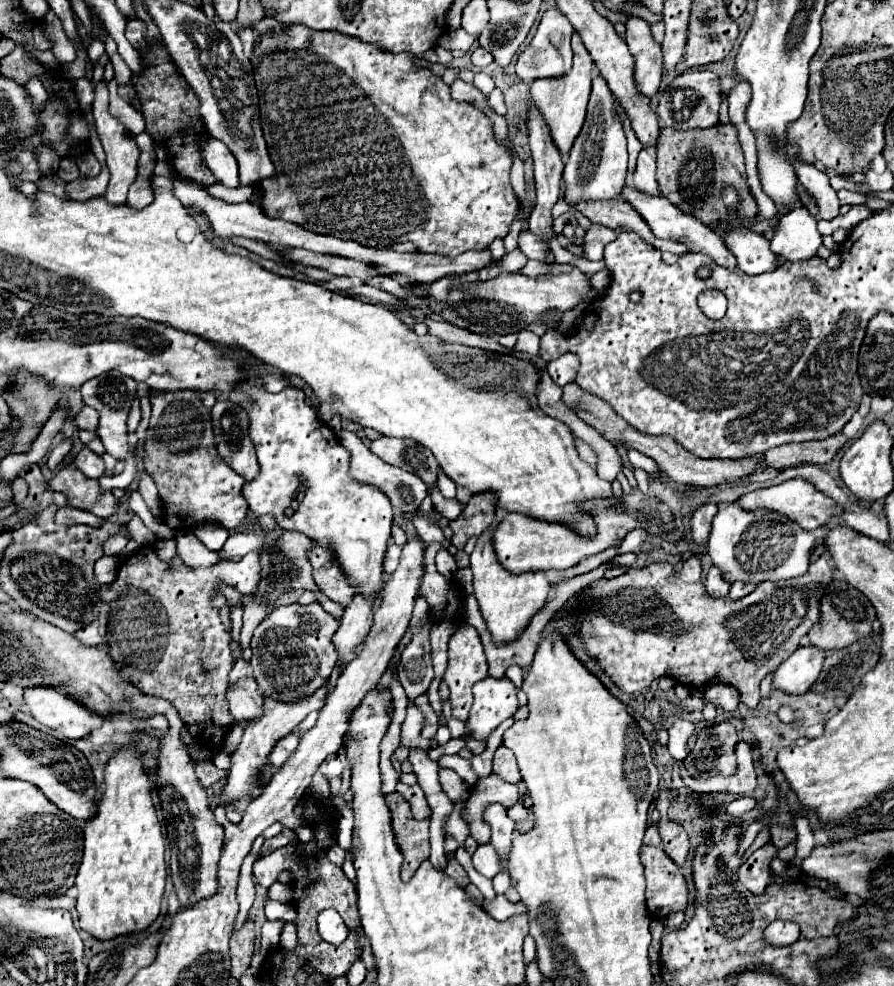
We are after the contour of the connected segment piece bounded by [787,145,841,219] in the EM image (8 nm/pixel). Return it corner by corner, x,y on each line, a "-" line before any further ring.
787,145
787,155
793,161
793,167
797,171
797,179
801,183
801,187
811,195
815,207
819,209
819,217
821,219
833,219
833,217
837,217
839,209
841,209
841,203
837,199
835,189
829,183
827,173
821,171
821,169
817,169
817,167
813,167
813,165
797,161
793,145

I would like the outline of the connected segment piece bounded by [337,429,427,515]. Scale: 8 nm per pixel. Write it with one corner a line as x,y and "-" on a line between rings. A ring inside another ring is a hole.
341,429
337,433
337,437
339,437
339,443
351,453
351,467
349,467
349,477
351,479
355,479
357,483
365,483
365,485
371,485
371,487
377,487
379,491
383,491
387,495
387,499
391,501
391,505
395,507
395,511
399,511
399,513
413,515
417,511
417,507
421,505
421,501
427,495
427,487
419,477
381,461
375,453
369,451
369,447
355,433
351,433
347,429

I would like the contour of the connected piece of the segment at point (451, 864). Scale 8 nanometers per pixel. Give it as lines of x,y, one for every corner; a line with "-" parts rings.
455,855
447,857
447,869
445,869
445,873
447,873
451,879
455,879
455,881
459,883
459,887
467,887
467,885
469,885
467,871
465,871
463,865
455,859

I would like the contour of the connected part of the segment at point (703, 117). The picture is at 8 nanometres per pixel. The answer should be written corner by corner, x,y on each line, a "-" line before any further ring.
687,71
683,75
677,75
665,89
665,93
659,99
657,115
667,127
673,129
695,129
695,127
713,127
719,123
717,111
721,107
723,95
721,95
721,79
713,71

